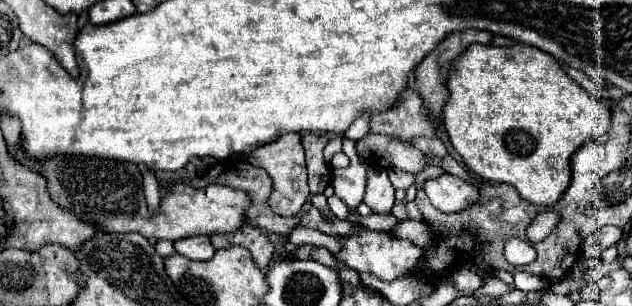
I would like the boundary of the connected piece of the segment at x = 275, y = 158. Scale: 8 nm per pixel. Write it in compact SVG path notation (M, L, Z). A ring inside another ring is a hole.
M297 133L281 135L281 139L267 143L263 147L257 147L253 153L249 153L247 161L269 173L269 177L273 181L273 191L269 195L269 207L271 207L273 213L283 215L283 217L291 217L303 207L303 203L309 197L309 187L307 187L305 151L303 151L303 145L301 145L301 137Z

